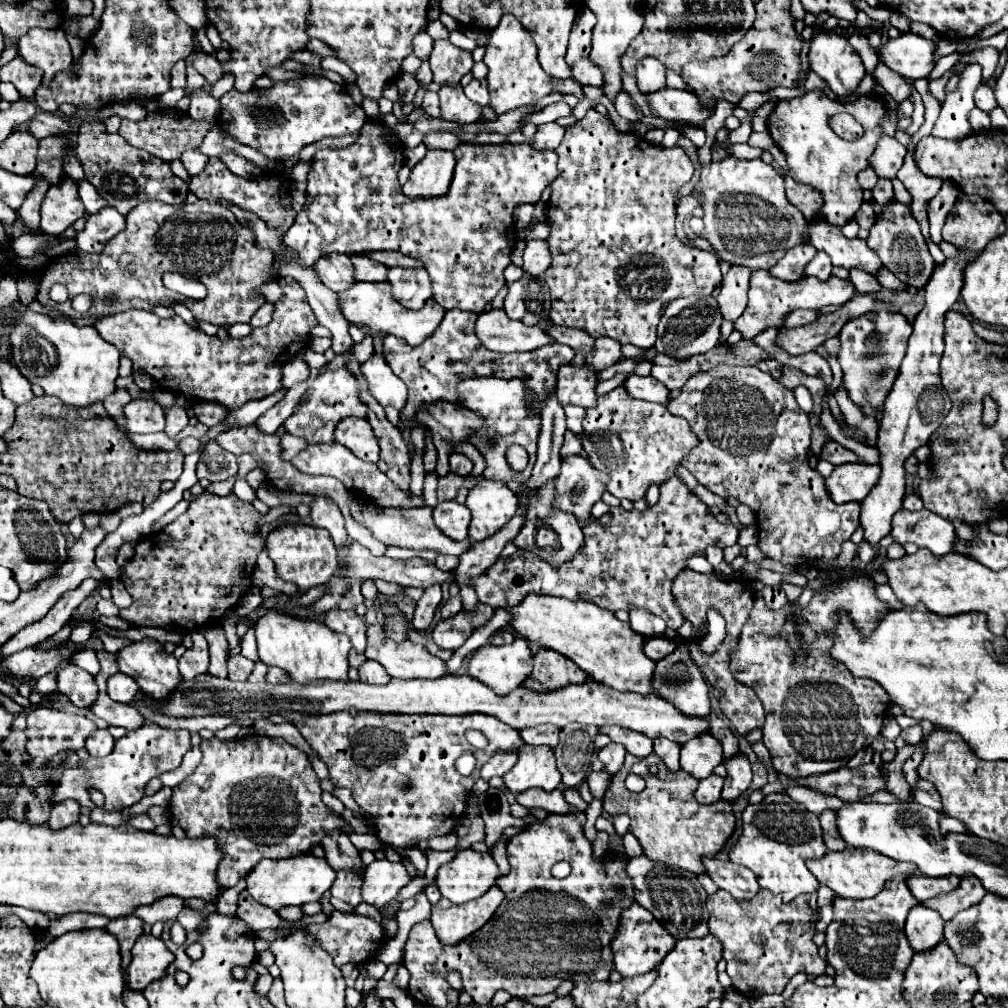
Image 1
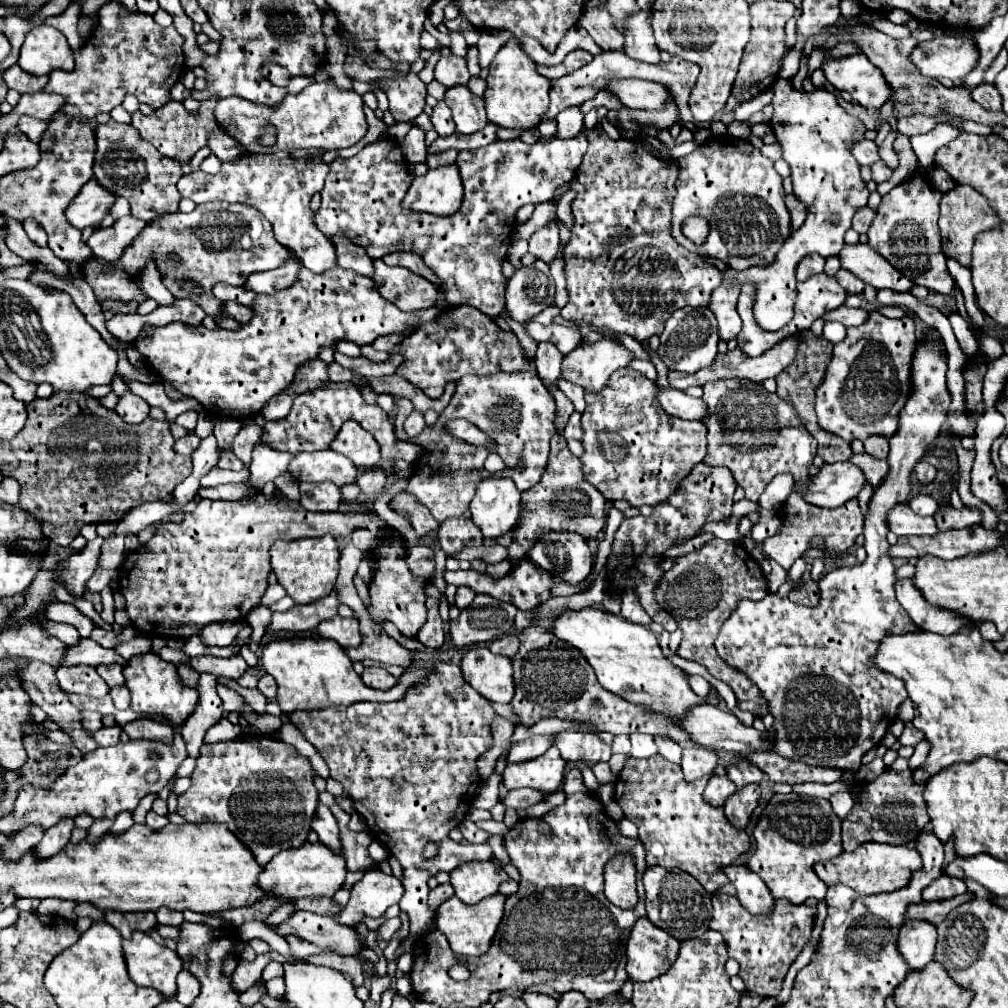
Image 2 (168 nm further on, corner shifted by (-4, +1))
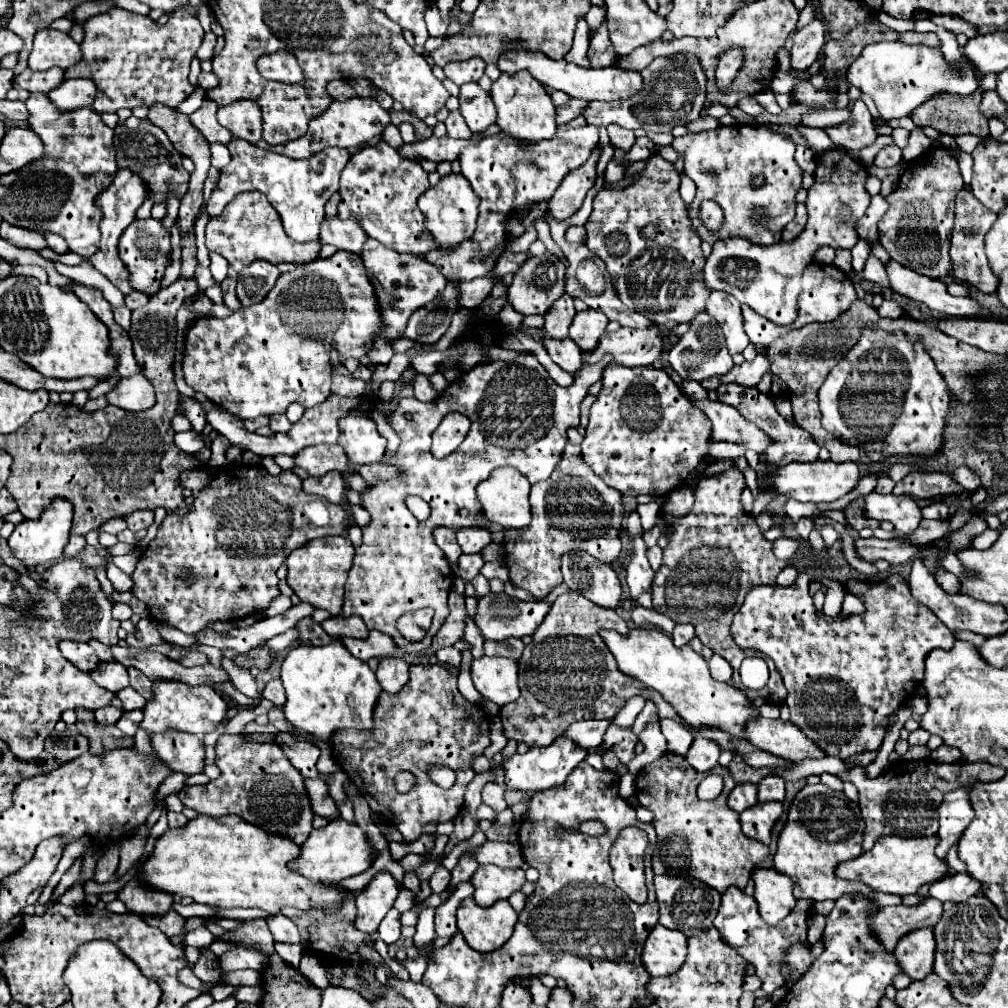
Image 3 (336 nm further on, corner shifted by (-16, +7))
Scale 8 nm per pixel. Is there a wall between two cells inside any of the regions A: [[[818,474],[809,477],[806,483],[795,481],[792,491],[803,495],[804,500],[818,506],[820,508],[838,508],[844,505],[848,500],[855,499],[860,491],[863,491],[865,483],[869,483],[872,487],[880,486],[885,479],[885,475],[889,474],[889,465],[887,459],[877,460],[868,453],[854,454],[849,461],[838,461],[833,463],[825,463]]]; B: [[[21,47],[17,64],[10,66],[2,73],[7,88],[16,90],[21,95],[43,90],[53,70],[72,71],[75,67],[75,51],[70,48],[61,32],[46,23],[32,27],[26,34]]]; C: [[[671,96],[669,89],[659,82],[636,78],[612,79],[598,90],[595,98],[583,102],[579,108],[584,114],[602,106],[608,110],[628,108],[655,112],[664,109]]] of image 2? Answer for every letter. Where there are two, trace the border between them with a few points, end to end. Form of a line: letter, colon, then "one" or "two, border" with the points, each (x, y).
A: two, border (848, 461), (854, 463), (861, 470), (867, 482)
B: two, border (17, 62), (28, 73), (48, 75)
C: two, border (602, 88), (610, 91), (628, 107)

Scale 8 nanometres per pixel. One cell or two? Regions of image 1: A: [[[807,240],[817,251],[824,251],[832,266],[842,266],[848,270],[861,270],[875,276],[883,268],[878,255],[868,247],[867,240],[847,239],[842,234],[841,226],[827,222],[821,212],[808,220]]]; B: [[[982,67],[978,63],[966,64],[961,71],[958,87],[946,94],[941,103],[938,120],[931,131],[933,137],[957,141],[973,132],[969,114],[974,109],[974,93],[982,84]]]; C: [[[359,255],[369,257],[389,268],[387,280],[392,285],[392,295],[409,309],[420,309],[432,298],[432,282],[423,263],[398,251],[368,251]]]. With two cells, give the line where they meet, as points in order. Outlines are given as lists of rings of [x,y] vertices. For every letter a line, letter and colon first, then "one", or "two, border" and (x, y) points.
A: one
B: one
C: two, border (422, 266), (394, 266), (389, 268)

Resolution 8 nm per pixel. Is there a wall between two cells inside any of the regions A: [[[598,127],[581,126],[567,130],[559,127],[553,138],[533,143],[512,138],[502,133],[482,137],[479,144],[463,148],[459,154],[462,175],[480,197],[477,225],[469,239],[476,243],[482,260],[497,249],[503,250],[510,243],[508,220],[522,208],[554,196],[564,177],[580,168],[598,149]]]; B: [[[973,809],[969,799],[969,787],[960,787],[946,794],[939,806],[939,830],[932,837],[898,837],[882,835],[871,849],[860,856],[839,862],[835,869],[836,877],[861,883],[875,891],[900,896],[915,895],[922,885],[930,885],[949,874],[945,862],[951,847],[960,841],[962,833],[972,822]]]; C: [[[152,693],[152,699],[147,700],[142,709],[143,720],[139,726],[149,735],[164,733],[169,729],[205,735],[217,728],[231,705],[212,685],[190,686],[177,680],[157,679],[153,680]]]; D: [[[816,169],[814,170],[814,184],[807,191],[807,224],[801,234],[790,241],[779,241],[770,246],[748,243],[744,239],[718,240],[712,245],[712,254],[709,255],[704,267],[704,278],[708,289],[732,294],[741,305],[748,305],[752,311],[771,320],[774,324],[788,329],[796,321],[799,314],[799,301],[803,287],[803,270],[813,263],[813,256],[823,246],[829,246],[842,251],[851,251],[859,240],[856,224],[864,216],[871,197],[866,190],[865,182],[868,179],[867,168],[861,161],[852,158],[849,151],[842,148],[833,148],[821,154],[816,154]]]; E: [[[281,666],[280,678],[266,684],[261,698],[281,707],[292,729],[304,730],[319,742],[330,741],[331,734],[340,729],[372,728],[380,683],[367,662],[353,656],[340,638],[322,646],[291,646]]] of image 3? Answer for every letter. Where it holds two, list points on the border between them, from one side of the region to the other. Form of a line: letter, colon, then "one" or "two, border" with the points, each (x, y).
A: one
B: two, border (937, 835), (933, 852), (944, 861)
C: one
D: one
E: two, border (280, 677), (285, 695), (282, 707)

